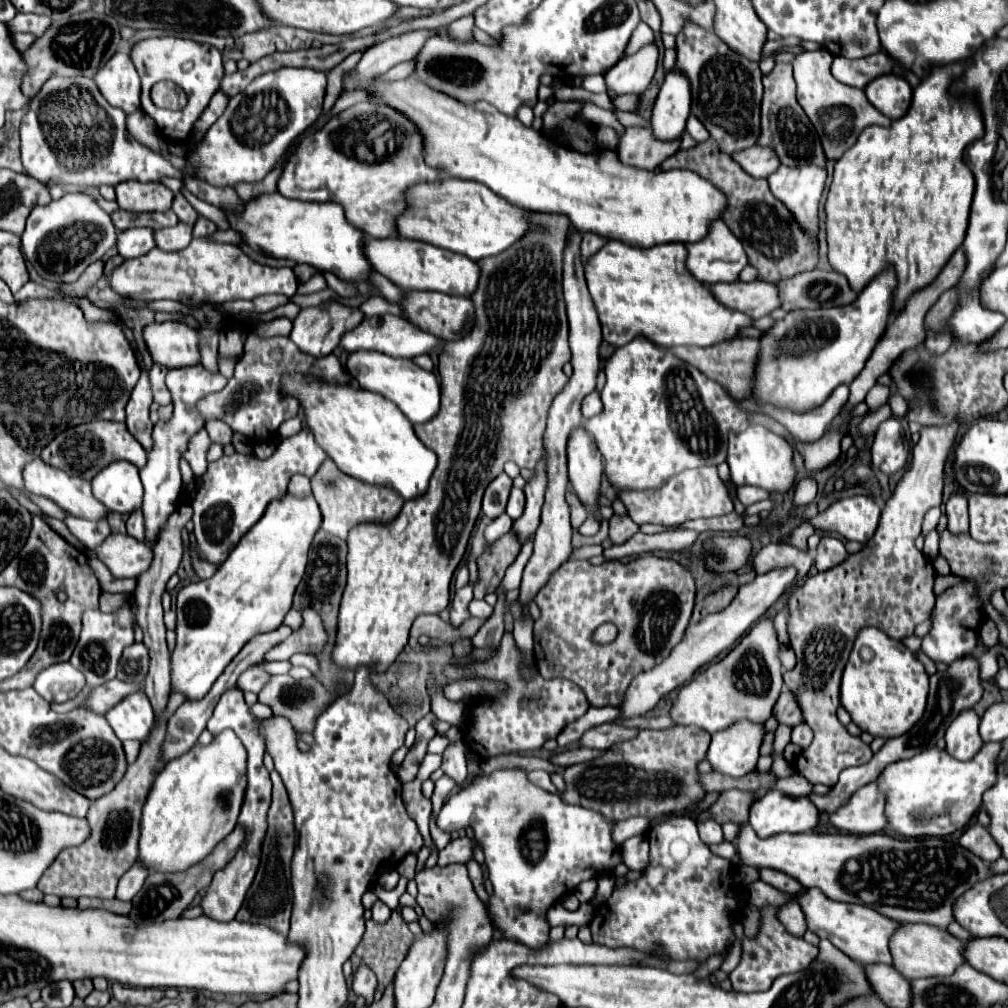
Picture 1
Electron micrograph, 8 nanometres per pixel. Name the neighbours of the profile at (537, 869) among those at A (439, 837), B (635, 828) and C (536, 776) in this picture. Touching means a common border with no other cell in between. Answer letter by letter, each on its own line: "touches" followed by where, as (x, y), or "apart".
A: touches (441, 828)
B: touches (612, 835)
C: touches (538, 785)

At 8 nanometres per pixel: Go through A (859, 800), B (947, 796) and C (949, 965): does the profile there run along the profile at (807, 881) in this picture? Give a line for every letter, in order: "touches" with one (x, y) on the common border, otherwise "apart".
A: touches (862, 834)
B: touches (918, 837)
C: touches (925, 923)

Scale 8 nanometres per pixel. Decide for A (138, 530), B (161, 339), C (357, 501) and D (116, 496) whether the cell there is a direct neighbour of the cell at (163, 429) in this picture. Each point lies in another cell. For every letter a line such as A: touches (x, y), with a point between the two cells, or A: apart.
A: touches (144, 523)
B: touches (185, 366)
C: apart
D: touches (143, 488)

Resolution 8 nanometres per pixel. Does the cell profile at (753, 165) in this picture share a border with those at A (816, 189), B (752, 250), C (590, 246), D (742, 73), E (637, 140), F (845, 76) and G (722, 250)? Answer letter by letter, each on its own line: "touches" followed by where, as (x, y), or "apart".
A: touches (773, 171)
B: touches (744, 170)
C: apart
D: touches (742, 149)
E: apart
F: apart
G: apart

